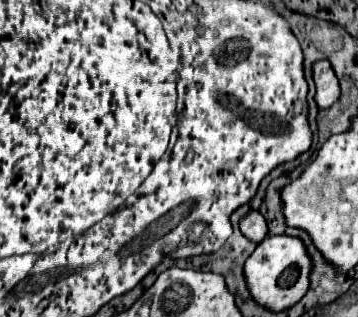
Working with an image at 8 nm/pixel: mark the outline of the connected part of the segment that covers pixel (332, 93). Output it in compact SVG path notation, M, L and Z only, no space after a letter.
M319 60L313 64L313 80L315 80L315 102L319 108L329 108L339 100L339 80L329 60Z

